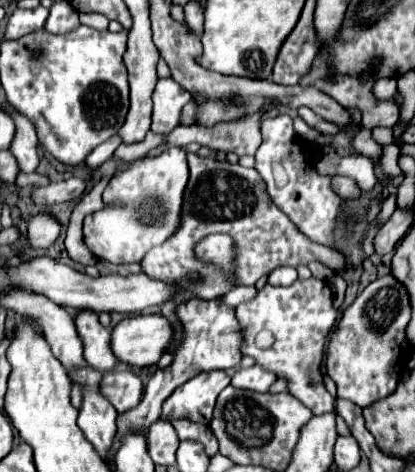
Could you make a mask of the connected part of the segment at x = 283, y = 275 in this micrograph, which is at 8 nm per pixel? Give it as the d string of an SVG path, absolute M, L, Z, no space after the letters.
M279 267L275 269L269 277L267 277L267 283L269 285L291 285L293 281L297 279L297 271L291 269L291 267Z

